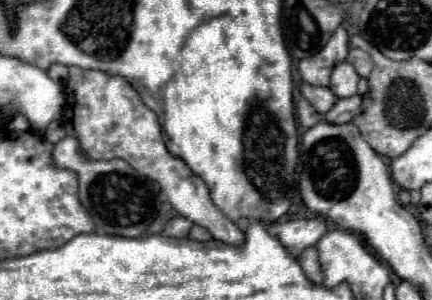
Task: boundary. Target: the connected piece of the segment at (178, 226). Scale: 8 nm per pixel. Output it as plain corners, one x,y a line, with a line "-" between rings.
176,216
176,218
170,218
164,226
164,234
168,236
174,236
174,238
184,238
188,234
188,230
192,228
192,222
188,218
182,218
182,216

